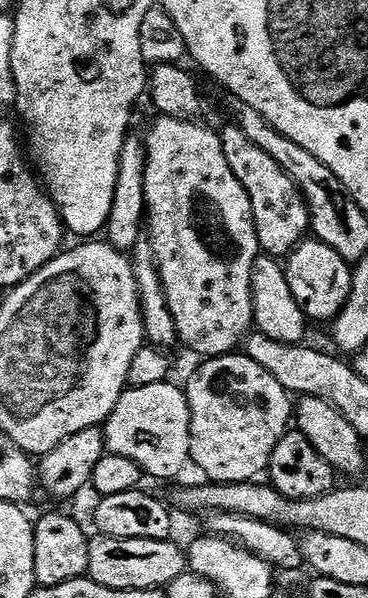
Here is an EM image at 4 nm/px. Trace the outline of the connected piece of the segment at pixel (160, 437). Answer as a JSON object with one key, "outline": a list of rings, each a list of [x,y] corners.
{"outline":[[[166,381],[159,385],[129,387],[119,397],[109,420],[103,425],[105,450],[110,455],[127,457],[140,465],[146,476],[173,479],[186,466],[190,466],[191,409],[189,397]]]}

